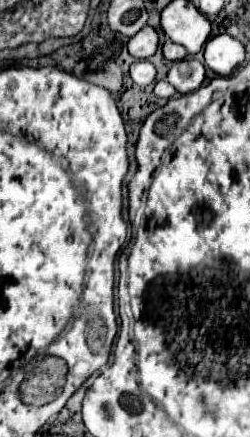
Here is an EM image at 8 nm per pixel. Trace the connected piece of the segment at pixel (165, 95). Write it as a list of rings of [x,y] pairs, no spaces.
[[[163,79],[163,81],[157,81],[157,83],[155,83],[153,93],[155,93],[157,97],[161,97],[161,99],[169,99],[169,97],[175,95],[175,87],[173,87],[169,81]]]

